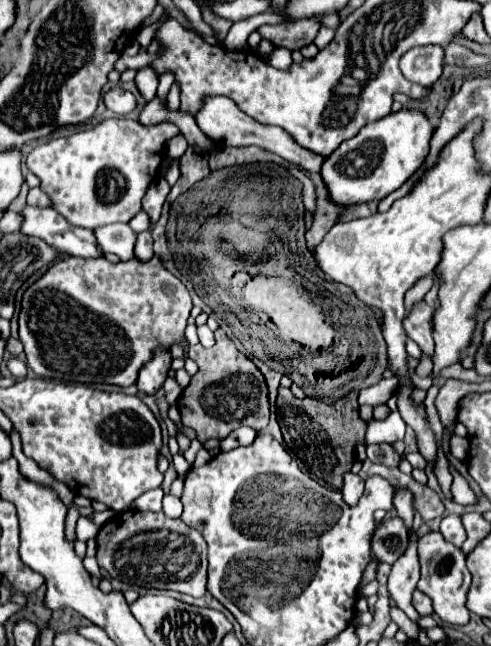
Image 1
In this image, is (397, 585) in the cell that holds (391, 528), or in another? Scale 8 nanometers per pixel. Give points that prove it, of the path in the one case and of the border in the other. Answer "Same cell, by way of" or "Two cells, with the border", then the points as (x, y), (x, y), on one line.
Two cells, with the border (391, 566), (408, 550), (409, 542), (411, 540), (411, 532)

